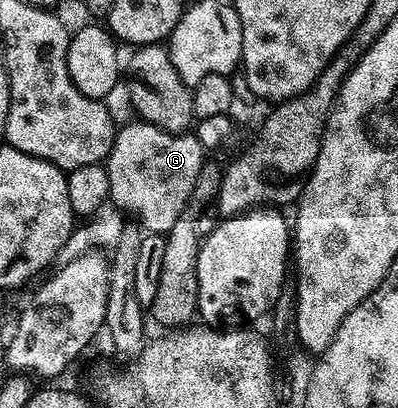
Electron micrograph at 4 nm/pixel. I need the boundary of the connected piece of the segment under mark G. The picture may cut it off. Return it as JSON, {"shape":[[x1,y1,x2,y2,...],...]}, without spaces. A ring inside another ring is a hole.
{"shape":[[132,121,118,129,111,152,103,163,109,181,109,202,134,216,148,233,164,236,171,224,179,220,179,212,183,212,191,188,199,180,207,151,196,133,169,134,150,122]]}

